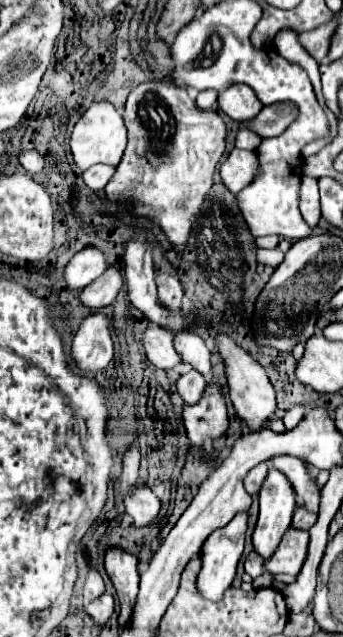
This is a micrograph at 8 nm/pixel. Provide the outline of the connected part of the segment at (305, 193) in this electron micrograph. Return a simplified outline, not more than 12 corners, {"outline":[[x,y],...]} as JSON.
{"outline":[[301,176],[299,210],[309,226],[321,218],[317,178]]}

